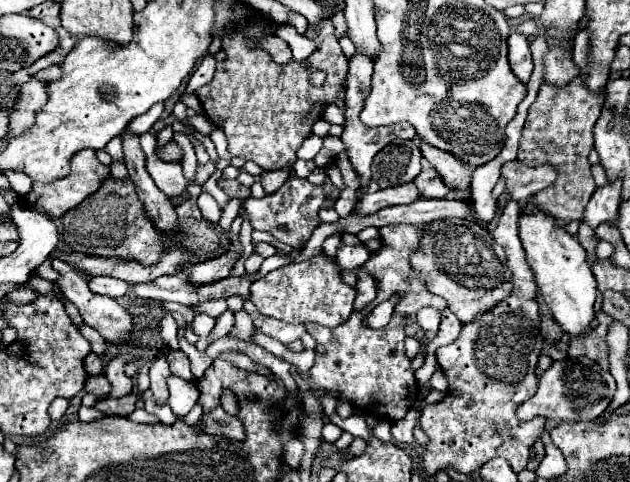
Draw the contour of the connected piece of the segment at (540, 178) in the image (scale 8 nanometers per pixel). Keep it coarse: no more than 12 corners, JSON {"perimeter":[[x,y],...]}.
{"perimeter":[[519,160],[501,172],[517,202],[557,180],[549,164],[531,168]]}

